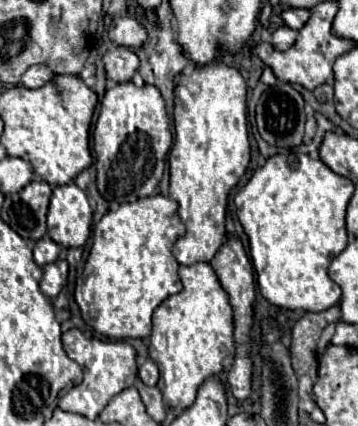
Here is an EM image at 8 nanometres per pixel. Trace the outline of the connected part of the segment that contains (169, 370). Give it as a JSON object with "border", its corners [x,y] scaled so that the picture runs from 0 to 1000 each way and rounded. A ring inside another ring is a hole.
{"border":[[[587,617],[503,622],[503,655],[508,655],[514,678],[492,692],[475,692],[469,702],[458,702],[425,739],[419,843],[430,843],[447,866],[441,913],[453,918],[458,941],[475,955],[520,960],[520,955],[531,955],[531,946],[542,946],[547,918],[570,899],[570,890],[615,876],[620,843],[654,833],[654,730],[637,707],[637,688],[620,678]]]}

